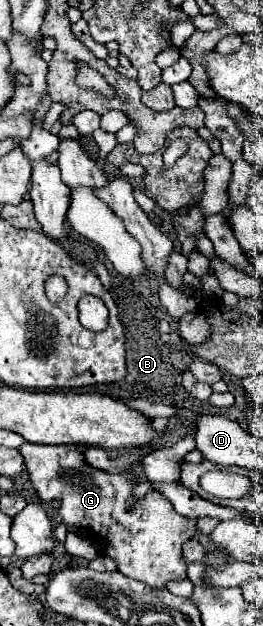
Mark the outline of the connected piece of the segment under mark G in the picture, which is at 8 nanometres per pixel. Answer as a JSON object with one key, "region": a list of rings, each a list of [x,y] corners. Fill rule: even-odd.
{"region":[[[21,444],[19,448],[21,456],[25,458],[25,466],[31,478],[31,484],[43,504],[47,502],[59,502],[59,516],[67,526],[75,526],[79,530],[91,528],[99,552],[103,556],[109,556],[117,562],[117,570],[133,580],[145,582],[151,588],[167,588],[169,582],[181,582],[187,578],[187,564],[181,554],[183,542],[195,536],[197,532],[197,520],[187,518],[175,512],[171,502],[155,490],[149,490],[143,498],[133,498],[133,488],[137,486],[137,480],[133,472],[105,472],[97,470],[91,464],[87,464],[83,452],[79,446],[39,446],[39,444]]]}

